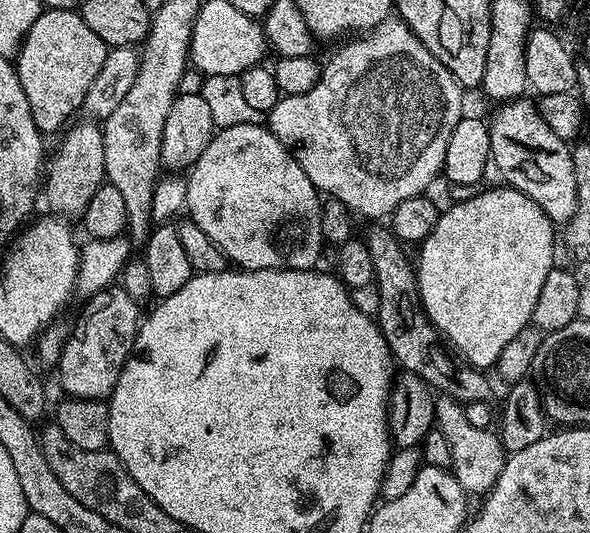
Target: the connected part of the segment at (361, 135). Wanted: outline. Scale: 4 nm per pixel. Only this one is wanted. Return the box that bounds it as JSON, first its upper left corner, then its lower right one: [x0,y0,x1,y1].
[266,18,466,222]

